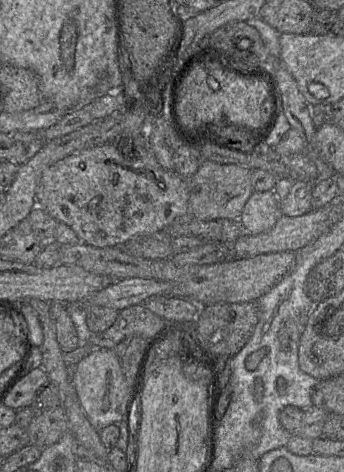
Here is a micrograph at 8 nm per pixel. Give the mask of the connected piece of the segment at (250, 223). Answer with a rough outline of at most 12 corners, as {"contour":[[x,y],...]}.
{"contour":[[273,190],[253,192],[239,217],[246,235],[271,229],[282,215]]}

